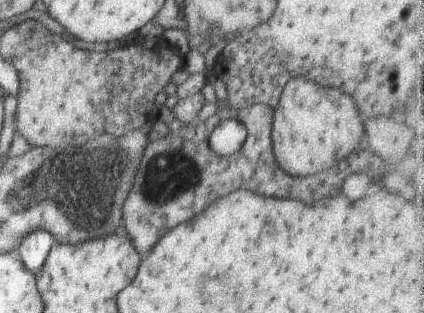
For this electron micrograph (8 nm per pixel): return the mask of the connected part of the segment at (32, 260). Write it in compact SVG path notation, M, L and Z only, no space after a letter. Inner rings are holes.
M40 227L39 230L34 230L22 238L18 249L20 258L22 258L24 266L28 266L37 278L42 272L42 266L46 263L50 248L55 242L54 236L44 227Z

